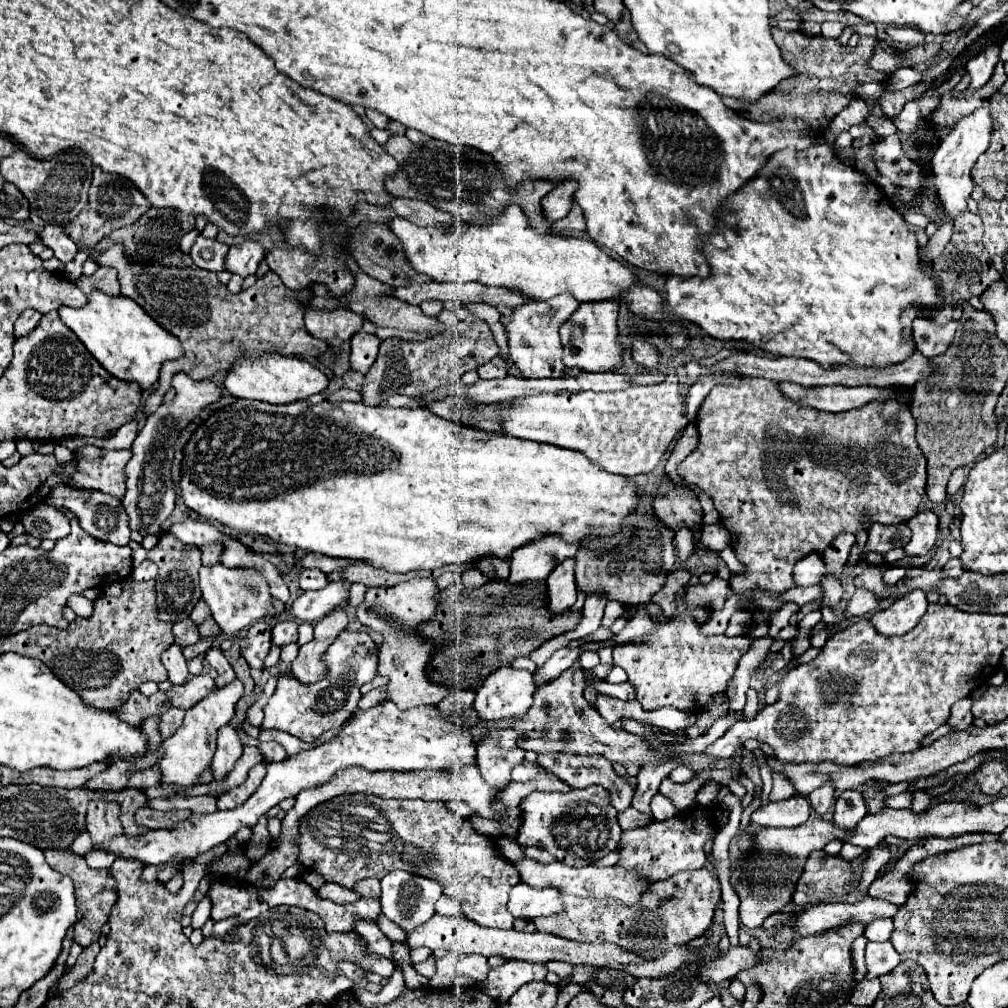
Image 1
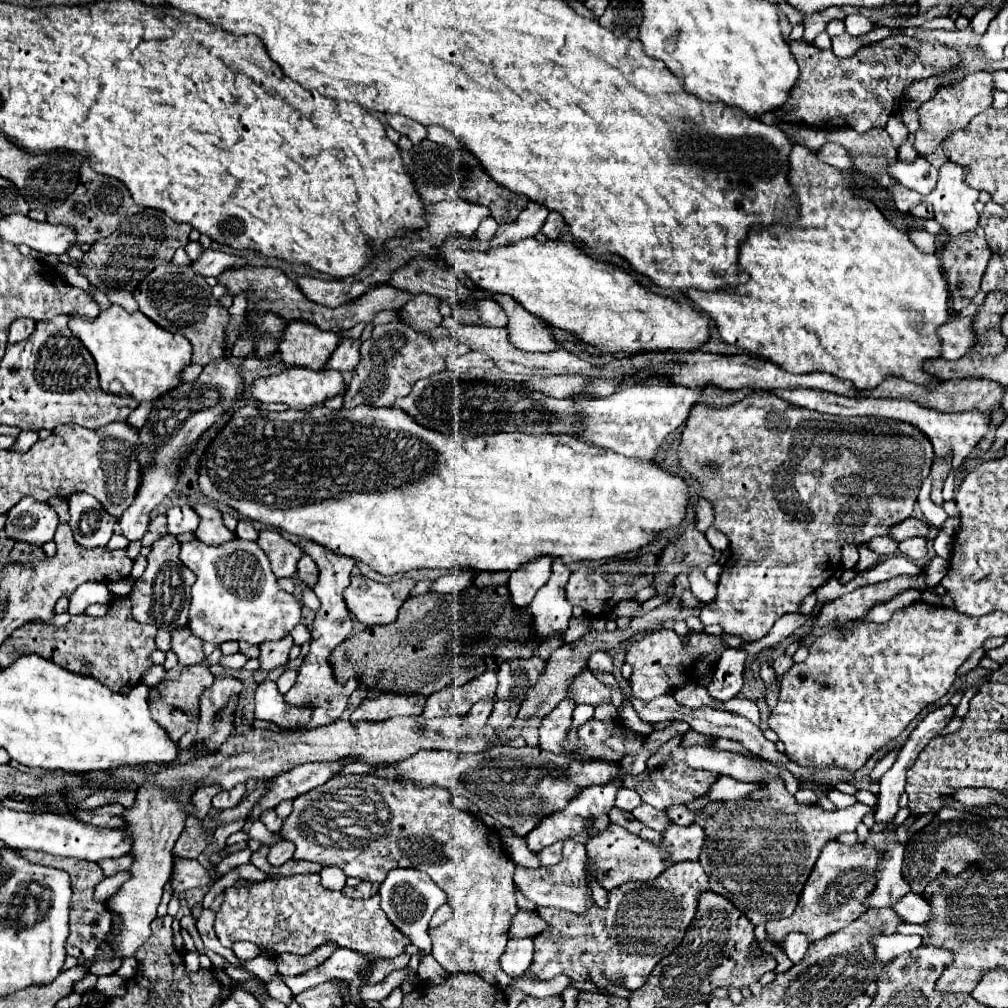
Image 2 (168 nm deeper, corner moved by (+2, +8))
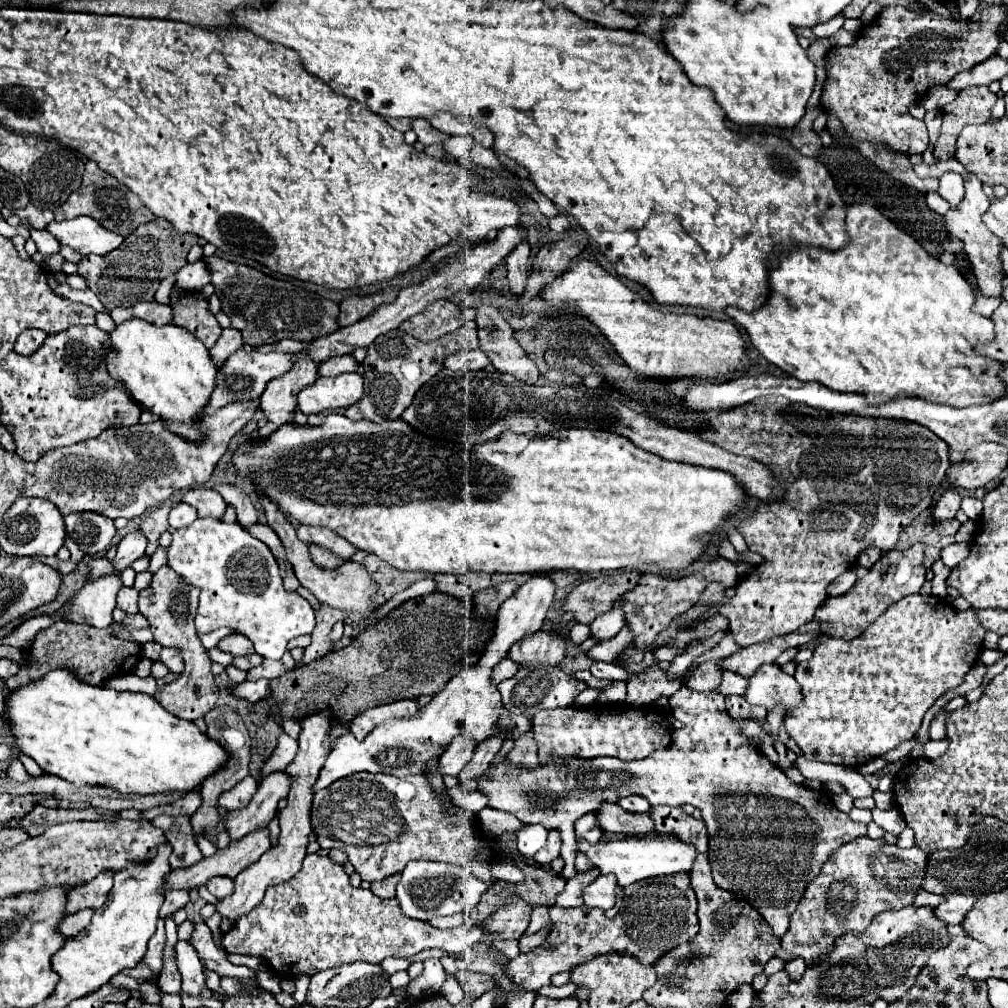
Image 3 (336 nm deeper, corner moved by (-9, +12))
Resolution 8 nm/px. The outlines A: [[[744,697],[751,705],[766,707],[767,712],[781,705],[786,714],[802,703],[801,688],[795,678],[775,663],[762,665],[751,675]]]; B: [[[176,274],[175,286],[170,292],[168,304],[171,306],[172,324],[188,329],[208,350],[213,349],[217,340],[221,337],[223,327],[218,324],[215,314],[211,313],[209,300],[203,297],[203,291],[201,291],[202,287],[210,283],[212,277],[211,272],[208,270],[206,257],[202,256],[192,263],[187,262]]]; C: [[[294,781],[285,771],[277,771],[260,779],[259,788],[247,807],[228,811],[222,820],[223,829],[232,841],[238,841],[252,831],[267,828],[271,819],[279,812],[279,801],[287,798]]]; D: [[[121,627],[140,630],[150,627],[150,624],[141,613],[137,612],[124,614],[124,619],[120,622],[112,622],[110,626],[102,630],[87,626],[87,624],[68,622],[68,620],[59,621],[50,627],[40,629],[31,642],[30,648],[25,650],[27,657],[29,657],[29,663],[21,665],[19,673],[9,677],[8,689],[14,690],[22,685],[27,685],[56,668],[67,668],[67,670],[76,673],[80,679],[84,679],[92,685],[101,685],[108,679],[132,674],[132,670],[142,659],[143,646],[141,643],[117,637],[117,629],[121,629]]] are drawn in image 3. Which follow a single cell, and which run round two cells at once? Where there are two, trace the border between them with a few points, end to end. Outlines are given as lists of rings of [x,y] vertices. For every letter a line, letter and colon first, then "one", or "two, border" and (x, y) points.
A: one
B: two, border (174, 288), (181, 292), (201, 288)
C: one
D: one

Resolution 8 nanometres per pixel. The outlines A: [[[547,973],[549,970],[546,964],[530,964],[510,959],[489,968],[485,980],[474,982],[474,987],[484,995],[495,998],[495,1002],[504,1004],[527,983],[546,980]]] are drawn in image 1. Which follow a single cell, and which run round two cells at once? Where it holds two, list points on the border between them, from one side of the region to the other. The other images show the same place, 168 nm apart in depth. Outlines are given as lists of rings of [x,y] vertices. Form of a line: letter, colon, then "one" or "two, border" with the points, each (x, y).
A: one

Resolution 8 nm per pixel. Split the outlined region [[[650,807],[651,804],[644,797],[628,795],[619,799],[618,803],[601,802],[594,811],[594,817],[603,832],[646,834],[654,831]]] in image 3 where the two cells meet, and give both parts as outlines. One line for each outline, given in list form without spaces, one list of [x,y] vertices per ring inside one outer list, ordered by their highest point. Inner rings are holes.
[[[628,795],[628,797],[623,797],[619,799],[618,804],[623,810],[629,811],[631,813],[643,813],[650,812],[651,804],[644,797],[640,795]]]
[[[601,802],[594,811],[594,817],[603,832],[631,835],[654,831],[654,820],[648,812],[631,813],[623,810],[618,803]]]

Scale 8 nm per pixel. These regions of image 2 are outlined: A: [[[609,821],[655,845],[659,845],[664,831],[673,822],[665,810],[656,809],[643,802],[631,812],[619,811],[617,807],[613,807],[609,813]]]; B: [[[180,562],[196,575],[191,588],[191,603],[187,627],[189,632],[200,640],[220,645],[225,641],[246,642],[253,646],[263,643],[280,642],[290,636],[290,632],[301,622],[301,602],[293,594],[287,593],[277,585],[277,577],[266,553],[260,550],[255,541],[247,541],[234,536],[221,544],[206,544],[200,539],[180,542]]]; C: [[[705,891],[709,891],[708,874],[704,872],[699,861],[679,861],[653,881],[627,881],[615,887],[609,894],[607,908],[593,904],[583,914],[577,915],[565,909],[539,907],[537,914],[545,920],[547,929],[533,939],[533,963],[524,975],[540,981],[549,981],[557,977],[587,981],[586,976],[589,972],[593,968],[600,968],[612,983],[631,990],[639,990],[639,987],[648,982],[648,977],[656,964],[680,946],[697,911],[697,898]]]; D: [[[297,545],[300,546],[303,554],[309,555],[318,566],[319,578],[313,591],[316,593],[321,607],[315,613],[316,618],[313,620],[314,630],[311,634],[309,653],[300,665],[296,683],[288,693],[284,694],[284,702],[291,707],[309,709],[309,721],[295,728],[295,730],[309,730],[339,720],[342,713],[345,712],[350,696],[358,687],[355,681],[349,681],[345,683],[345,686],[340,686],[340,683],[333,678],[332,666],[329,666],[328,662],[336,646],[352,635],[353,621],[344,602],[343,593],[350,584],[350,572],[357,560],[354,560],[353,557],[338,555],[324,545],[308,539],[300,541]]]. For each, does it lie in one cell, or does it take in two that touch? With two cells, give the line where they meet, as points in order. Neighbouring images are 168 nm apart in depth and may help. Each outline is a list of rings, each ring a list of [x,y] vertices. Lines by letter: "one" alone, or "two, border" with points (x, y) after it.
A: two, border (631, 812), (634, 817), (647, 827), (662, 834)
B: one
C: one
D: one

